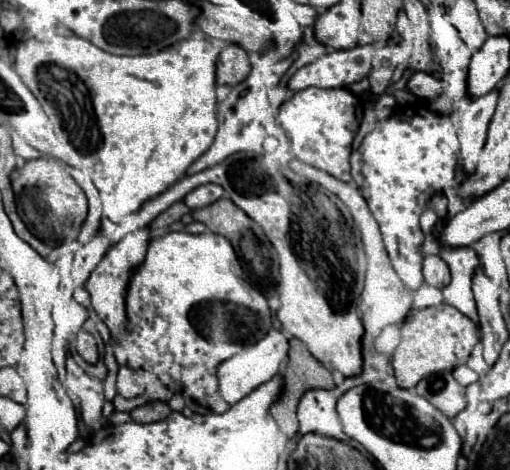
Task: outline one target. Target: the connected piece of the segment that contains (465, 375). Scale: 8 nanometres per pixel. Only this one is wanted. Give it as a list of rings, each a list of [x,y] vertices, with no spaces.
[[[460,365],[460,367],[456,367],[454,371],[452,371],[452,375],[456,377],[456,381],[460,381],[460,385],[470,385],[470,383],[474,383],[474,381],[478,381],[478,373],[474,373],[468,365]]]

